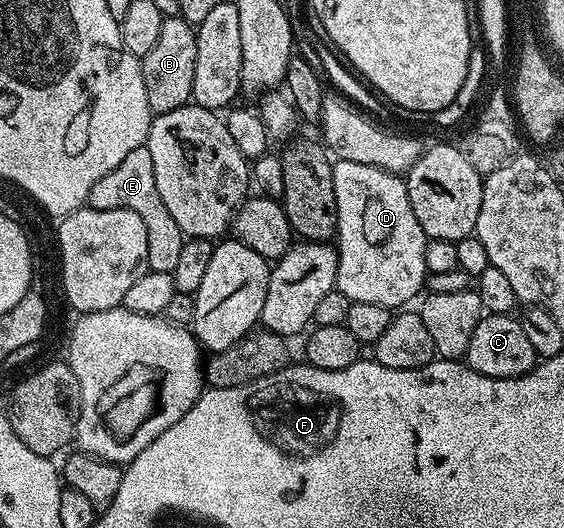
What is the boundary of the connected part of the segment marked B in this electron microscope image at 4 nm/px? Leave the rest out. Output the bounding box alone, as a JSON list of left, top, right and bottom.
[140,17,196,116]

